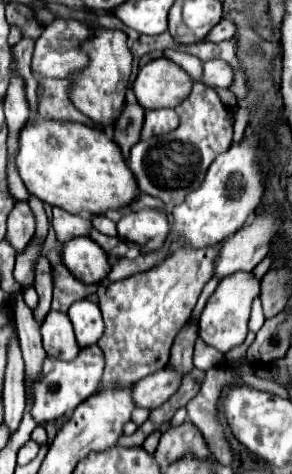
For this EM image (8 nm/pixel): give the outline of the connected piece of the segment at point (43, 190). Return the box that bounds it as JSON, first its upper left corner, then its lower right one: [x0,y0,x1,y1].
[16,119,140,215]

